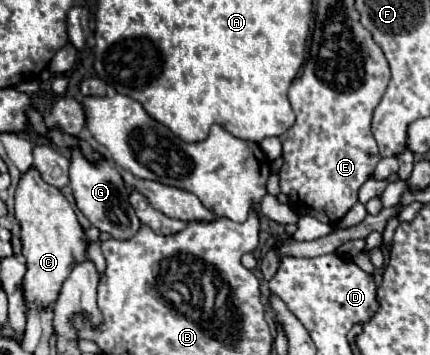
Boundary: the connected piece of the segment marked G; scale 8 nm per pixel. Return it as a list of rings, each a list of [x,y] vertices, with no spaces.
[[[72,149],[72,165],[70,165],[70,187],[76,199],[78,209],[88,217],[88,221],[100,229],[110,233],[118,241],[132,239],[140,229],[140,219],[136,217],[132,205],[128,203],[128,191],[120,177],[120,169],[108,161],[90,163],[76,149]]]

